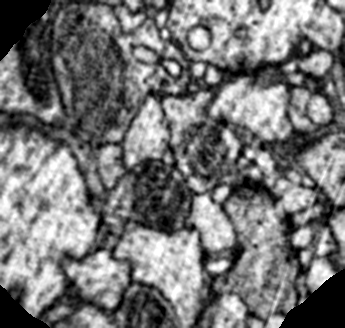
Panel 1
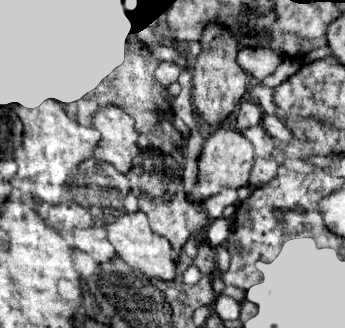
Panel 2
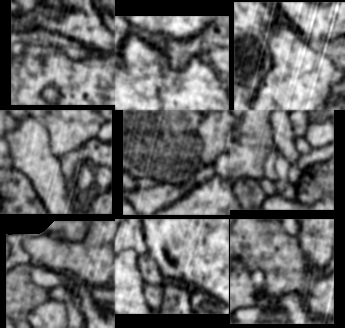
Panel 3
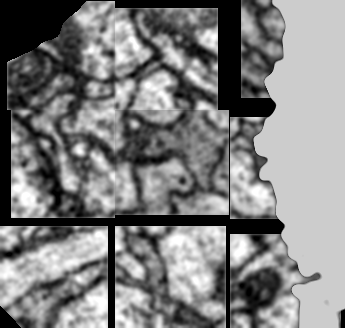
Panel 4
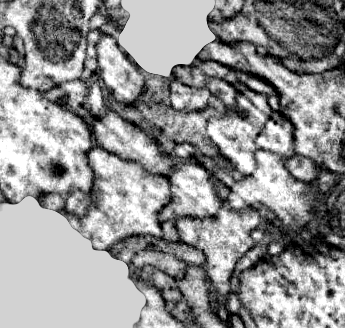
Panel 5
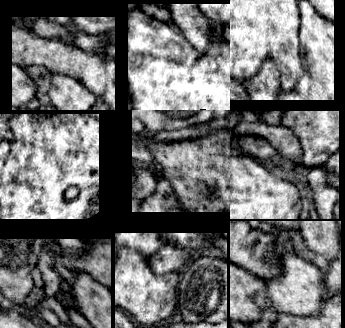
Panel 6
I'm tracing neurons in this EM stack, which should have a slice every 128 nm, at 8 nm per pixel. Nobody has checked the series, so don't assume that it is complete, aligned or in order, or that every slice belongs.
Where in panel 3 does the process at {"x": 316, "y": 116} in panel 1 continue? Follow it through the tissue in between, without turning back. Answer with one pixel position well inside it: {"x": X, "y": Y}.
{"x": 130, "y": 235}

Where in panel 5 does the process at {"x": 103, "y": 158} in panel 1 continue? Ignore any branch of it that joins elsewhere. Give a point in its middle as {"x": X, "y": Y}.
{"x": 172, "y": 267}

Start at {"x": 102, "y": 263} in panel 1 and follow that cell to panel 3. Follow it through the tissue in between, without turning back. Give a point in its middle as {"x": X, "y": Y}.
{"x": 238, "y": 102}

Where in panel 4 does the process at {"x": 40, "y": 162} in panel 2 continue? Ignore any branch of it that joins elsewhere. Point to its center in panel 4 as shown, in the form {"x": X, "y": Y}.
{"x": 199, "y": 242}

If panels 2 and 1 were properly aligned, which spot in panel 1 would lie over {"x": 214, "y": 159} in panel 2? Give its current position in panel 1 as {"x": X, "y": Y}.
{"x": 248, "y": 108}

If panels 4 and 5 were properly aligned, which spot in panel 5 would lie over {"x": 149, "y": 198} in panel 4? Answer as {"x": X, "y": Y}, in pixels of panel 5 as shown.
{"x": 173, "y": 195}

